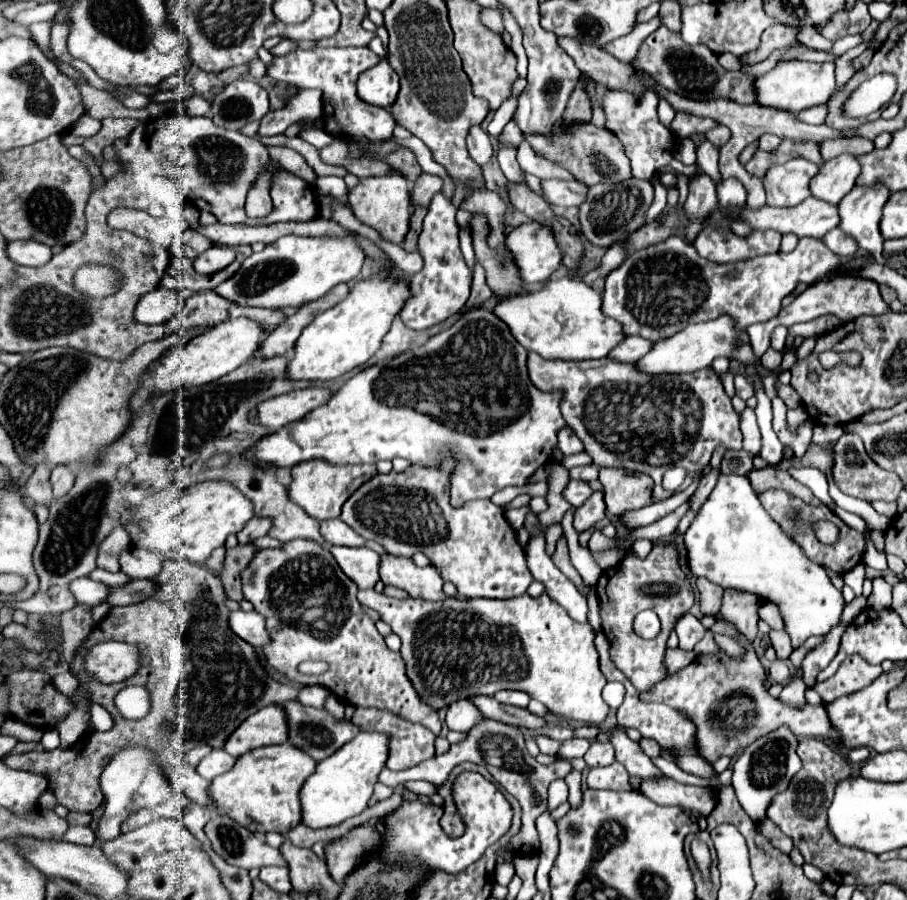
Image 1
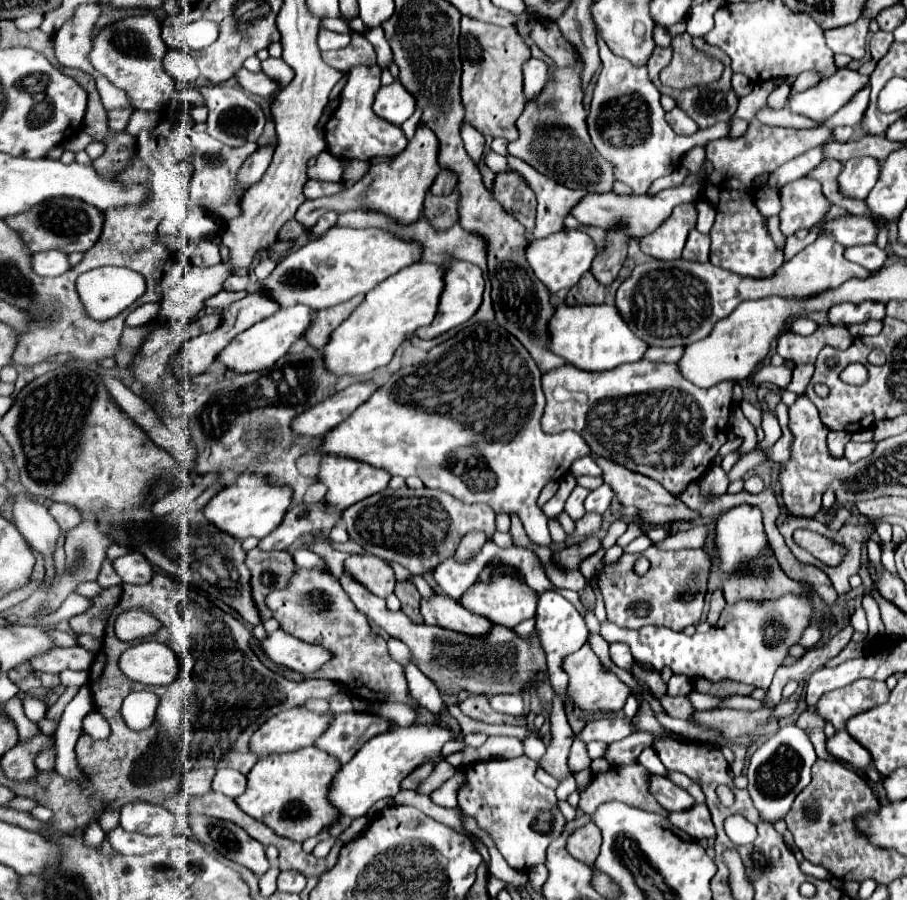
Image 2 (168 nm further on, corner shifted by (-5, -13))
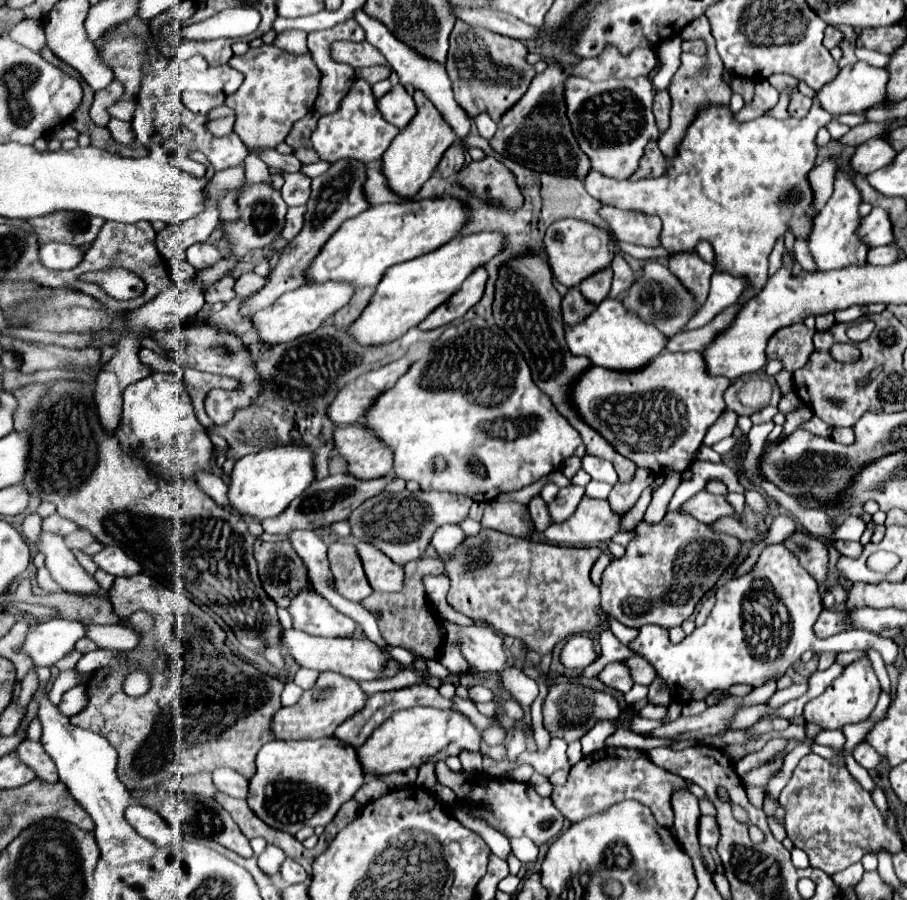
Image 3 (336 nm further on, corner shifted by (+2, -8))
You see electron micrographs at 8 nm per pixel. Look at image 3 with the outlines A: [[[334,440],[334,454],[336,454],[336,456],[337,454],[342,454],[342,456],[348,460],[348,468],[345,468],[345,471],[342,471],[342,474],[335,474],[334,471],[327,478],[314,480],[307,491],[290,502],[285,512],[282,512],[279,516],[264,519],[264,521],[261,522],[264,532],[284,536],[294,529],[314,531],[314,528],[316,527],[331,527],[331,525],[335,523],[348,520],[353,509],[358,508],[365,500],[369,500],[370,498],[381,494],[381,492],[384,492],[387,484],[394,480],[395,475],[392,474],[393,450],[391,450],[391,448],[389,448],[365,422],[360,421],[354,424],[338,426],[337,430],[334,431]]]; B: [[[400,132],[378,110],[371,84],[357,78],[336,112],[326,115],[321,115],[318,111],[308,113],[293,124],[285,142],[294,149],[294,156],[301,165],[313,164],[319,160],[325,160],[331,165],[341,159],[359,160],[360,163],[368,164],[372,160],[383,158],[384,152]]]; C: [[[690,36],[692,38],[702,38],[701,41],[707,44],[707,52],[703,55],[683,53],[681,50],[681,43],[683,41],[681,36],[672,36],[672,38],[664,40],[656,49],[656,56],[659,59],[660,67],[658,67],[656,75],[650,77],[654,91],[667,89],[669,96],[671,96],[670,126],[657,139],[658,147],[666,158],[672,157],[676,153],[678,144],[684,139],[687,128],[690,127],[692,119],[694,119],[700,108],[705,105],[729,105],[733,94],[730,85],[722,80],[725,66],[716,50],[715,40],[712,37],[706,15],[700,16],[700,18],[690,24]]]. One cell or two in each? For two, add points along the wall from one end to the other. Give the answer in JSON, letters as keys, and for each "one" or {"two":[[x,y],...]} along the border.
{"A":{"two":[[345,471],[359,479],[378,478],[381,475],[391,474]]},"B":{"two":[[320,114],[310,134],[311,146],[320,159]]},"C":{"two":[[683,53],[680,56],[680,63],[667,89]]}}

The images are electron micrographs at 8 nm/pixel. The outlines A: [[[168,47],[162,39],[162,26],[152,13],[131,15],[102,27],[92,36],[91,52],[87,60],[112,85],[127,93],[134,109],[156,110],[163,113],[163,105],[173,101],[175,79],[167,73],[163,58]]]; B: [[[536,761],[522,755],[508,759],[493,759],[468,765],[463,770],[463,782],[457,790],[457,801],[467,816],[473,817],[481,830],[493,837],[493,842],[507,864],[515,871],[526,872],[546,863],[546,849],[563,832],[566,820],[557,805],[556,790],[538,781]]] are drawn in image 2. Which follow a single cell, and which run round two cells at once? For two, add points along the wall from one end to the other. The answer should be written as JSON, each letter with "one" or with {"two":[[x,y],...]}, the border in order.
{"A":"one","B":"one"}

